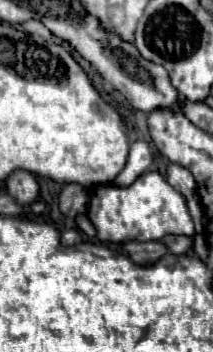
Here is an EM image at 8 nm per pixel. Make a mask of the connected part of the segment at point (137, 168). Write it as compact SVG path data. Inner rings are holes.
M135 141L129 149L129 159L125 169L117 175L115 185L127 187L129 183L133 183L141 173L145 173L145 169L149 169L153 163L153 149L151 143L147 141Z

